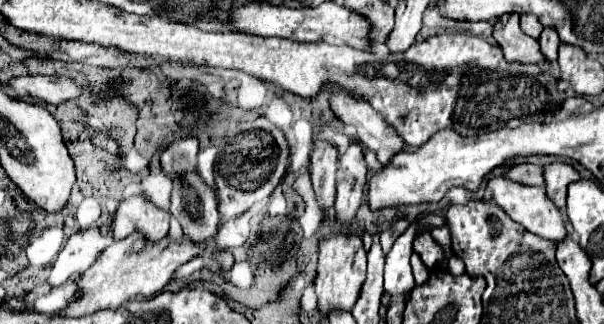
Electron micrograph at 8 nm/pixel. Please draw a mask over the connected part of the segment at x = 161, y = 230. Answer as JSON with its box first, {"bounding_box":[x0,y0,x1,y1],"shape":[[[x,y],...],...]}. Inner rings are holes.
{"bounding_box":[112,195,170,241],"shape":[[[144,195],[124,199],[114,213],[112,239],[126,239],[130,233],[140,231],[146,241],[160,241],[168,233],[170,213],[156,207]]]}

